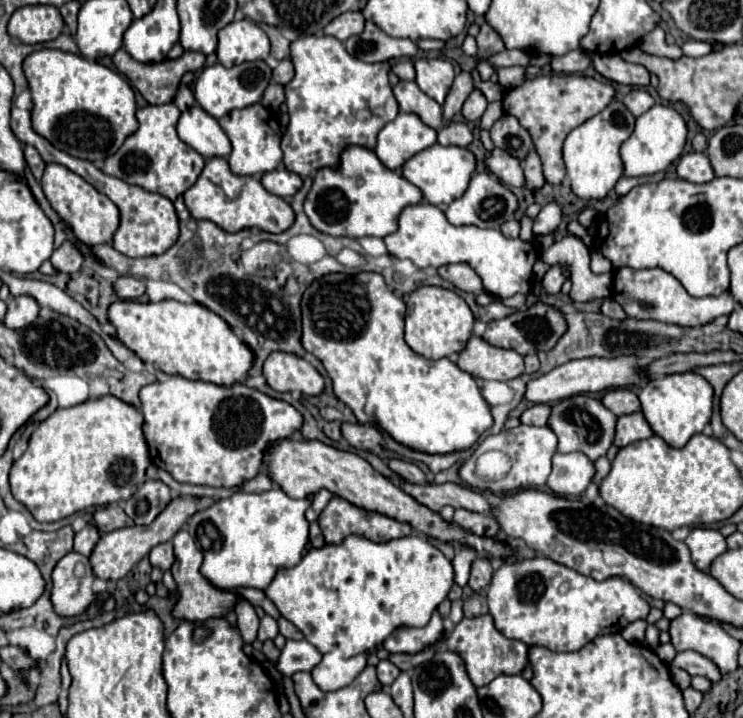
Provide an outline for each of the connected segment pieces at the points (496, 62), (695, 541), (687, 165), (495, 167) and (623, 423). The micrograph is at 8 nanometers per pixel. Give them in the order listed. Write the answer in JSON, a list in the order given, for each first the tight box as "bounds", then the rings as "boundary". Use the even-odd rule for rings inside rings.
[{"bounds":[488,50,530,68],"boundary":[[[504,50],[500,54],[494,54],[488,58],[492,66],[522,66],[528,68],[530,56],[524,50]]]},{"bounds":[684,528,726,570],"boundary":[[[692,528],[684,540],[692,552],[692,562],[698,570],[708,570],[710,562],[726,550],[724,536],[712,528]]]},{"bounds":[676,152,714,184],"boundary":[[[688,152],[684,154],[680,160],[678,160],[678,168],[676,168],[678,176],[682,180],[688,180],[688,182],[696,182],[696,184],[702,184],[702,182],[710,182],[714,178],[714,170],[710,166],[710,160],[706,154],[702,152]]]},{"bounds":[484,148,524,186],"boundary":[[[494,148],[492,152],[486,154],[486,160],[484,160],[484,162],[486,162],[488,170],[490,170],[498,180],[502,180],[504,184],[524,186],[524,174],[522,174],[520,160],[516,160],[514,156],[506,154],[504,150]]]},{"bounds":[614,412,654,448],"boundary":[[[640,412],[624,414],[624,416],[618,418],[614,444],[616,444],[618,448],[622,448],[622,446],[628,446],[628,444],[632,444],[632,442],[650,438],[652,434],[654,434],[654,432],[652,432],[650,424],[646,422],[646,418],[644,418]]]}]

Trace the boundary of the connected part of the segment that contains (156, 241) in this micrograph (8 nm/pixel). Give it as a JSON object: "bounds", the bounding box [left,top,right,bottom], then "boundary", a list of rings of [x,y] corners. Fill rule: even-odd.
{"bounds":[10,106,178,258],"boundary":[[[12,106],[10,128],[12,128],[14,136],[22,144],[34,146],[40,152],[40,156],[44,158],[44,162],[56,162],[56,164],[62,164],[62,166],[70,168],[72,172],[76,172],[78,176],[82,176],[88,184],[92,184],[98,192],[106,194],[118,206],[118,210],[120,210],[120,228],[114,234],[114,248],[118,252],[122,252],[124,256],[130,256],[130,258],[154,256],[154,254],[166,252],[178,240],[178,216],[176,216],[176,210],[172,208],[172,202],[166,196],[146,192],[140,186],[130,186],[130,184],[122,182],[120,178],[104,174],[92,162],[74,158],[74,156],[70,156],[70,154],[54,148],[50,142],[46,142],[46,138],[42,138],[40,134],[34,132],[34,128],[30,124],[30,112],[28,110],[20,110],[20,108]]]}

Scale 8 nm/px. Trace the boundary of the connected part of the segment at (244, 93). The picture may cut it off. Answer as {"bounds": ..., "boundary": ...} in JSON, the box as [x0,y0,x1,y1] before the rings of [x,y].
{"bounds":[194,62,272,118],"boundary":[[[244,62],[244,64],[232,66],[232,68],[224,68],[222,64],[206,66],[194,82],[194,96],[196,96],[196,102],[210,116],[222,118],[224,114],[228,114],[234,108],[246,108],[246,106],[260,102],[266,86],[270,84],[270,74],[272,74],[272,70],[266,66],[266,62]]]}

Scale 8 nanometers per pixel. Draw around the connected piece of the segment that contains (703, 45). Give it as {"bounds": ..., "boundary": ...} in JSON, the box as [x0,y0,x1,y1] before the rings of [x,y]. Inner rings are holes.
{"bounds":[682,40,712,56],"boundary":[[[688,40],[688,44],[682,46],[686,56],[706,56],[712,52],[712,46],[708,42],[700,42],[700,40]]]}

